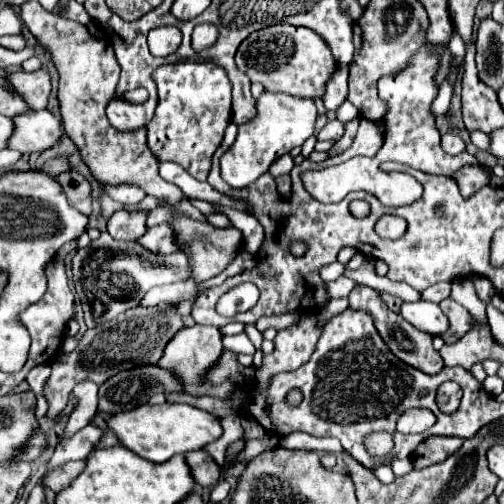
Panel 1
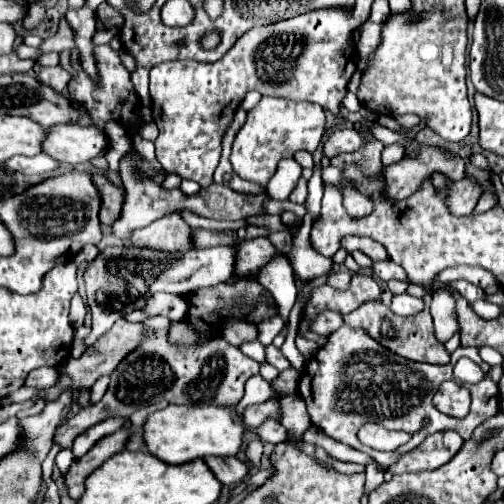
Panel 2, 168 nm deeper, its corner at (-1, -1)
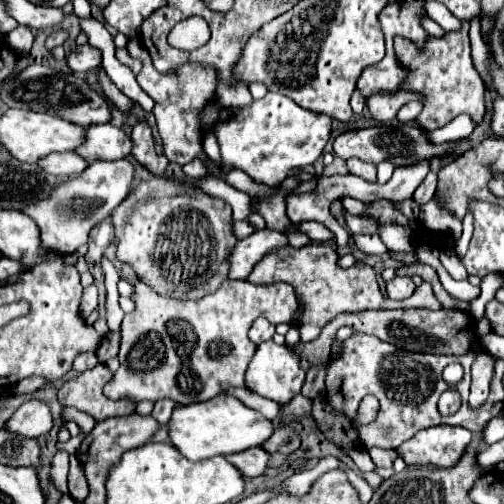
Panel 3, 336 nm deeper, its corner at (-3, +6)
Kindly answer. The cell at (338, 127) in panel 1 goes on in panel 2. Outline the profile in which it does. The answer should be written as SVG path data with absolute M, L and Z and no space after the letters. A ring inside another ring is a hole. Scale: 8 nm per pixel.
M338 128L324 144L324 154L328 158L334 158L342 152L356 152L360 146L364 146L364 138L360 136L360 132L350 130L350 128Z

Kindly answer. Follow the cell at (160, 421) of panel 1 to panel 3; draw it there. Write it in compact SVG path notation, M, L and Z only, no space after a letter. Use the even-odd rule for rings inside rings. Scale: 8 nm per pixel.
M218 395L204 403L176 407L168 423L170 443L190 461L202 461L216 455L240 453L264 443L272 435L272 423L258 411L246 407L234 395Z

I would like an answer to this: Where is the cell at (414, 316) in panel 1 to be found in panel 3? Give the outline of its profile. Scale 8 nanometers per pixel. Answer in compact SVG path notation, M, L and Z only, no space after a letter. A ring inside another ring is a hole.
M396 277L396 279L392 279L392 281L386 283L388 297L390 299L396 299L396 301L408 299L414 293L414 289L416 289L416 285L412 283L410 277Z

